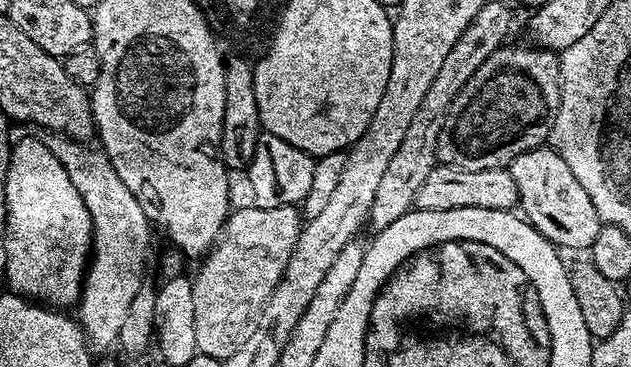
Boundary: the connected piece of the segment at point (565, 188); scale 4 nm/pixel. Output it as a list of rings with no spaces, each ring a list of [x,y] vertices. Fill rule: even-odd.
[[[550,146],[534,148],[517,157],[509,165],[509,171],[513,174],[513,182],[517,182],[518,205],[528,224],[532,224],[546,240],[550,240],[560,249],[590,249],[593,238],[597,238],[601,227],[597,206],[593,206],[593,198],[589,198],[589,194],[585,192],[585,186],[581,186],[581,182],[577,182],[577,178],[573,178],[573,170],[569,170],[569,166],[565,166],[565,158],[561,158],[559,152]]]

